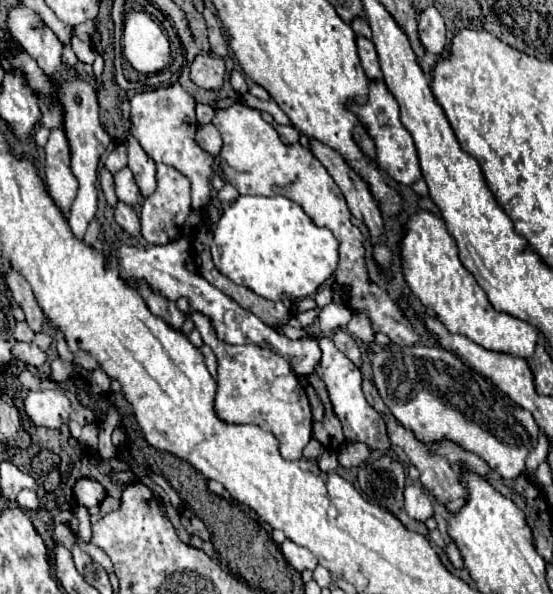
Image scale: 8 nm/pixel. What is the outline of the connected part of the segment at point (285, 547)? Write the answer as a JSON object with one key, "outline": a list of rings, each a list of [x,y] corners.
{"outline":[[[285,540],[285,542],[281,544],[281,550],[283,550],[285,560],[287,560],[297,572],[303,572],[303,570],[315,570],[317,558],[315,558],[307,548],[301,548],[301,546],[297,546],[295,542]]]}

